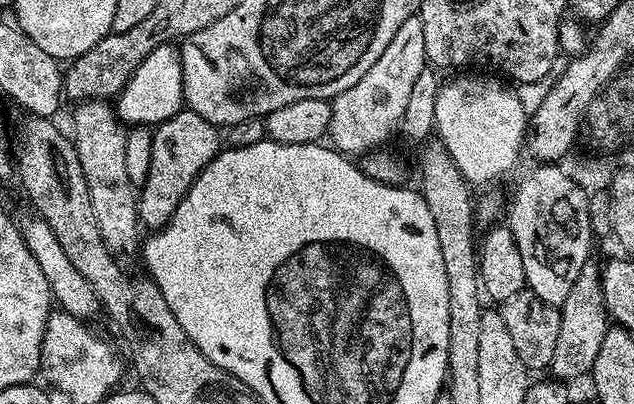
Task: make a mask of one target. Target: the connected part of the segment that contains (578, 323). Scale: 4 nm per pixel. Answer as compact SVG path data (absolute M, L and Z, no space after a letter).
M589 261L580 270L576 283L560 306L560 334L556 337L556 353L552 353L548 371L559 381L578 379L582 374L593 372L596 353L608 326L608 316L602 292L602 267Z

